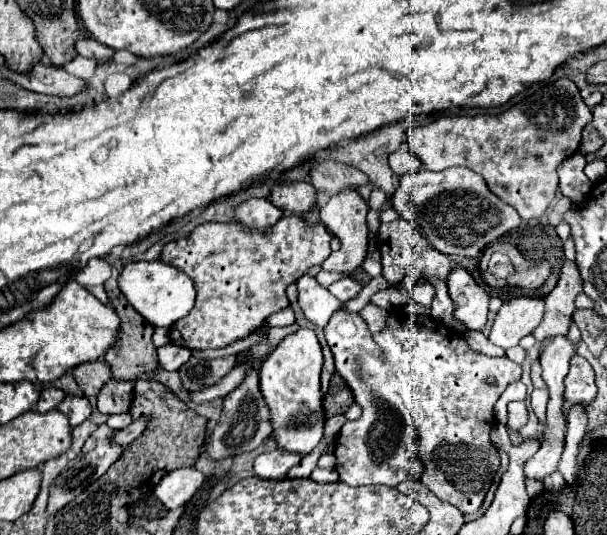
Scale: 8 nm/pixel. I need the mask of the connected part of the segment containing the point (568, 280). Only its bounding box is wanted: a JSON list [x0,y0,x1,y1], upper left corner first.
[532,260,582,342]

